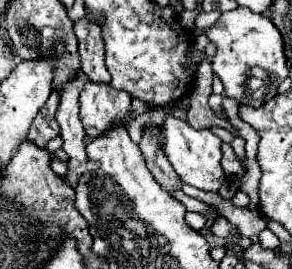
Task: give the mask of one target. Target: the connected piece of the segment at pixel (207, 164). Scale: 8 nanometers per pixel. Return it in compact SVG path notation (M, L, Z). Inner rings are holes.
M167 114L167 118L165 118L163 134L165 134L167 158L173 166L173 170L177 170L179 178L185 184L195 186L199 190L217 192L221 188L221 184L225 182L225 174L223 174L223 168L219 164L221 162L221 140L217 136L213 136L213 132L181 126L181 120L173 118L171 114Z

